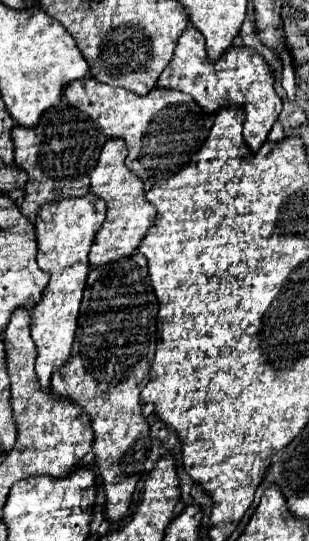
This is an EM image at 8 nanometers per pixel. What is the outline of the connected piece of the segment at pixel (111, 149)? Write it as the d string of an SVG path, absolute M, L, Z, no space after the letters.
M109 138L101 150L95 170L91 172L91 192L107 202L107 218L103 226L97 230L89 252L91 268L105 266L113 260L119 260L121 256L129 256L141 244L143 236L147 234L149 226L157 216L155 206L145 198L143 184L139 184L139 178L129 168L125 168L125 158L127 158L125 142L119 138Z

